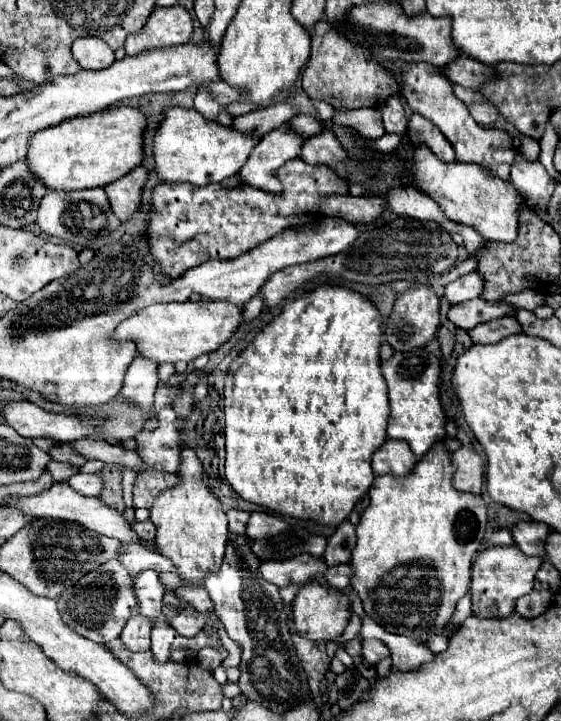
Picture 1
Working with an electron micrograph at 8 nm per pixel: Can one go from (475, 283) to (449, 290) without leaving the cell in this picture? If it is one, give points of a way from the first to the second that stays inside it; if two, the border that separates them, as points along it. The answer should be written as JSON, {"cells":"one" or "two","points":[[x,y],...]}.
{"cells":"one","points":[[461,292]]}

